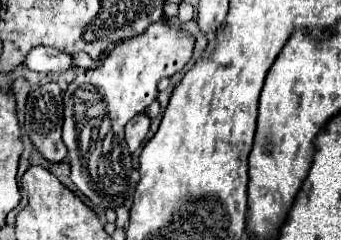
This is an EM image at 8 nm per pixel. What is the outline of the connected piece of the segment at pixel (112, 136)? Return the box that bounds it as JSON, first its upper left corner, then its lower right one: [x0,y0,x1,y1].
[63,20,193,210]

